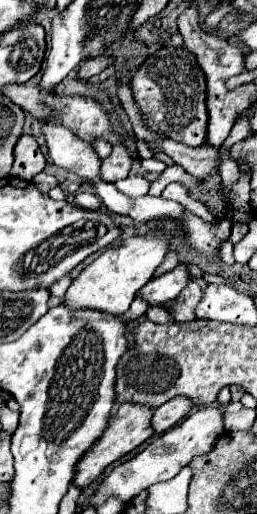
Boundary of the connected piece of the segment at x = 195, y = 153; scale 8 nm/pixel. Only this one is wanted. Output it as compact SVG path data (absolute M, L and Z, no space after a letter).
M164 139L162 143L150 143L152 151L154 147L162 149L168 157L172 157L174 163L182 165L194 177L206 179L210 175L220 173L220 151L222 149L212 149L210 145L186 147L184 143L176 143L172 139Z

